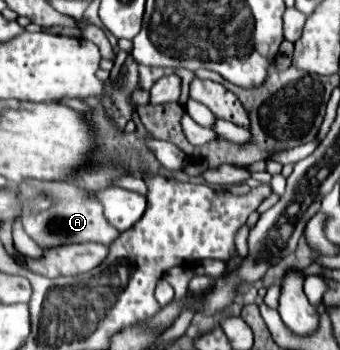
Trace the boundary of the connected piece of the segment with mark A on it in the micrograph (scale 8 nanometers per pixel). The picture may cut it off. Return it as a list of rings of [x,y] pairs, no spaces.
[[[28,181],[20,185],[26,195],[30,191],[34,193],[50,193],[56,197],[56,205],[38,213],[38,215],[26,215],[24,217],[24,231],[42,247],[62,247],[62,245],[74,245],[74,243],[102,243],[112,245],[118,239],[118,231],[110,227],[102,215],[102,207],[90,199],[86,189],[80,189],[74,183],[44,183],[44,181]]]

